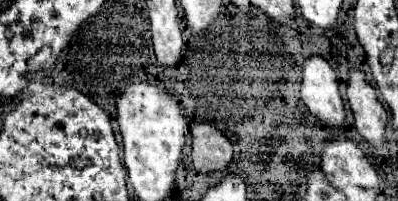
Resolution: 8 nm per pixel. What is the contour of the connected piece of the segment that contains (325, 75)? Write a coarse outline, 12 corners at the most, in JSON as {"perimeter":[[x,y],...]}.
{"perimeter":[[319,55],[303,63],[301,99],[341,129],[339,77]]}

